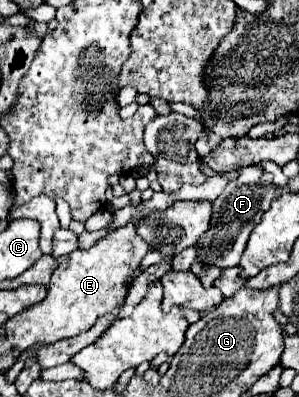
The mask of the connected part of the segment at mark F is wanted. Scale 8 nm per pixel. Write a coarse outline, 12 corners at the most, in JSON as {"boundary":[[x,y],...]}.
{"boundary":[[241,168],[213,202],[197,262],[239,264],[251,230],[281,190]]}

